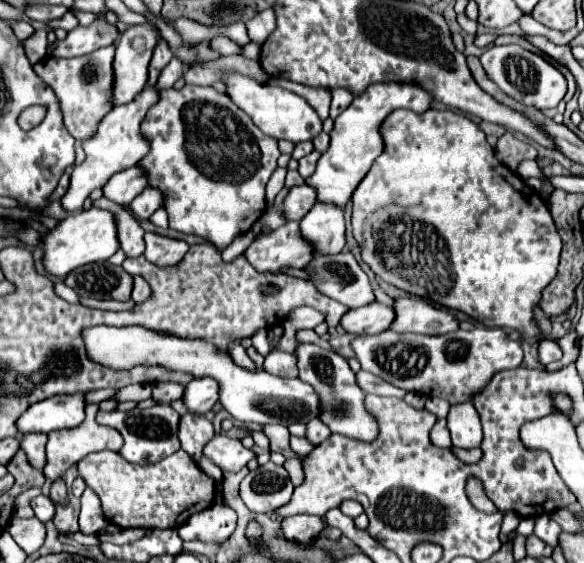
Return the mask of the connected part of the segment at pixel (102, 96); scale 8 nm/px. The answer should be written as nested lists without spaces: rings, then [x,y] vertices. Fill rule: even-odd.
[[[112,47],[112,53],[108,53],[106,49],[98,49],[94,53],[72,57],[72,59],[46,57],[34,65],[34,71],[44,79],[48,87],[54,89],[56,97],[60,99],[62,113],[64,113],[64,125],[76,141],[86,141],[94,137],[100,121],[114,107],[112,103],[112,89],[114,89],[112,61],[114,61],[114,47]]]

